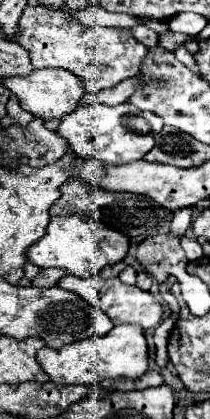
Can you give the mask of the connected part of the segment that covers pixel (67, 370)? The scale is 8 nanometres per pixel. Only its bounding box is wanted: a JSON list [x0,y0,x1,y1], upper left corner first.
[38,324,148,386]

